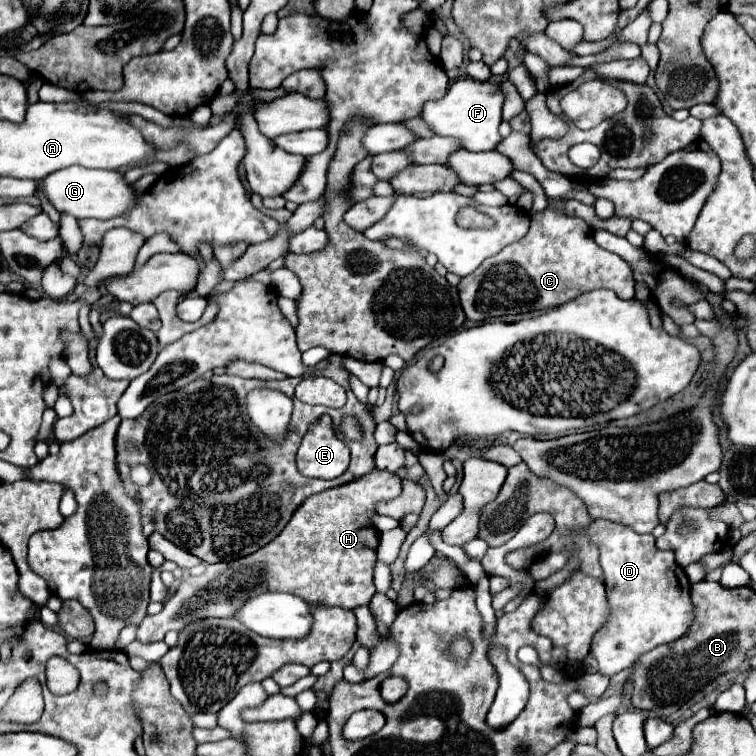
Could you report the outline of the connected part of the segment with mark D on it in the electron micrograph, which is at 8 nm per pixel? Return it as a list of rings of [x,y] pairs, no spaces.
[[[605,519],[593,521],[587,533],[601,551],[609,601],[609,617],[593,635],[589,653],[597,659],[599,673],[611,677],[629,669],[641,653],[683,637],[695,619],[695,605],[685,571],[677,567],[673,553],[655,547],[653,535],[639,535],[627,525]]]

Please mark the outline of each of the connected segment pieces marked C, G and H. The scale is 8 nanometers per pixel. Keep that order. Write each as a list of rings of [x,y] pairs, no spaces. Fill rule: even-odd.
[[[545,209],[531,217],[531,229],[521,241],[507,245],[501,253],[485,259],[475,273],[461,279],[457,289],[465,317],[469,321],[485,321],[501,315],[553,309],[595,289],[611,289],[617,297],[631,299],[635,295],[635,279],[629,263],[625,263],[619,255],[595,245],[591,237],[591,227],[581,217],[567,217],[555,209]]]
[[[67,167],[49,173],[45,179],[41,179],[41,195],[45,195],[45,199],[61,215],[73,215],[75,219],[111,219],[115,215],[121,215],[127,207],[133,205],[133,201],[137,201],[133,187],[123,179],[121,173],[85,167]]]
[[[373,469],[371,473],[359,479],[353,479],[351,483],[345,483],[341,487],[333,487],[309,497],[293,513],[293,517],[289,519],[289,525],[285,525],[285,529],[269,545],[237,561],[207,565],[207,571],[201,577],[185,579],[179,585],[177,593],[165,601],[165,607],[161,613],[145,617],[145,621],[137,629],[137,641],[145,645],[153,641],[161,641],[167,631],[181,631],[189,621],[195,621],[197,617],[233,617],[233,613],[241,607],[241,601],[267,589],[291,593],[305,601],[321,601],[325,605],[337,605],[345,609],[369,605],[371,597],[375,595],[373,565],[377,559],[375,551],[379,543],[379,535],[371,523],[371,517],[375,515],[373,505],[383,499],[393,499],[399,493],[401,493],[401,479],[395,473]]]

